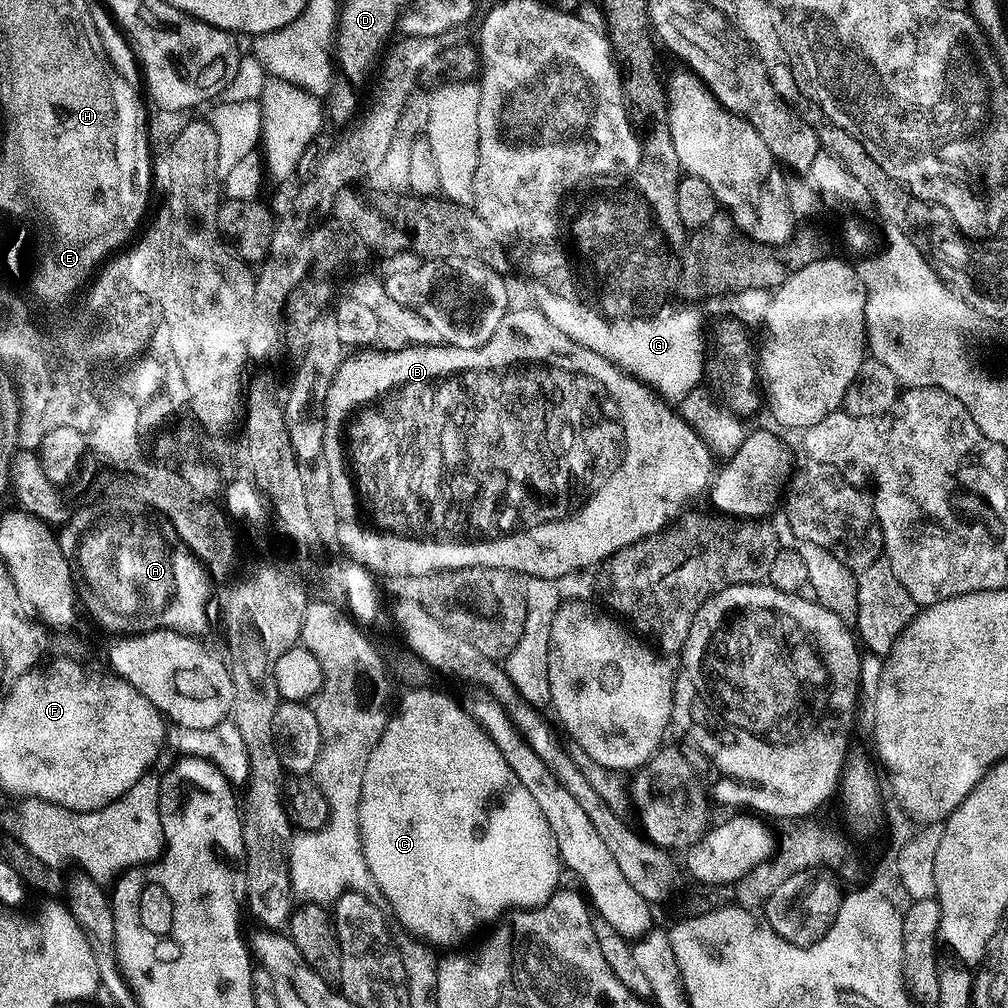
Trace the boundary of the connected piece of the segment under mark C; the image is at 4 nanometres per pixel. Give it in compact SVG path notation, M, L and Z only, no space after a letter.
M429 686L405 691L396 716L387 717L374 750L370 750L370 762L366 762L366 774L362 774L360 845L366 858L366 866L378 886L383 903L392 907L392 912L400 923L399 927L433 949L452 950L455 949L452 948L455 944L470 939L483 924L495 925L501 917L513 910L531 910L545 904L561 887L562 865L556 836L550 830L550 822L546 822L546 814L542 814L538 802L534 802L534 794L530 794L530 790L522 786L518 774L510 770L506 758L502 758L502 750L494 746L494 742L484 733L471 711L463 708L463 712L446 693L435 692L434 689L435 687Z

